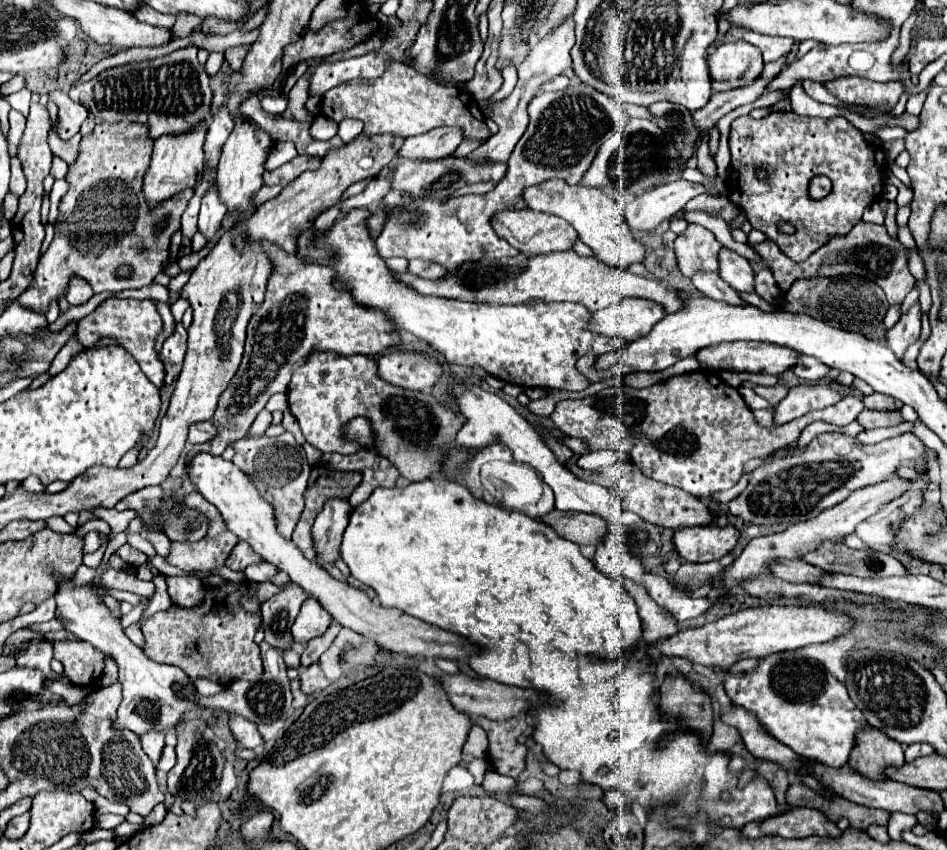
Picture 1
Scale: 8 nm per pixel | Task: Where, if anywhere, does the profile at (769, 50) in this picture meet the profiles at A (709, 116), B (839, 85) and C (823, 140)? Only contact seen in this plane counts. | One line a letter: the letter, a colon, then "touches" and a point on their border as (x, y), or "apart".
A: touches (776, 58)
B: apart
C: apart

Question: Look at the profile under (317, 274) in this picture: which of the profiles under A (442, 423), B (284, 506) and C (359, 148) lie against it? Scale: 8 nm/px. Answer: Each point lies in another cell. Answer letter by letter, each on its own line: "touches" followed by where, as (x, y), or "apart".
A: touches (340, 355)
B: touches (238, 440)
C: touches (275, 244)

